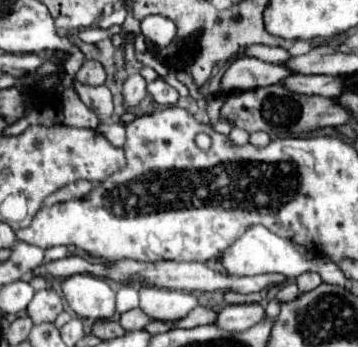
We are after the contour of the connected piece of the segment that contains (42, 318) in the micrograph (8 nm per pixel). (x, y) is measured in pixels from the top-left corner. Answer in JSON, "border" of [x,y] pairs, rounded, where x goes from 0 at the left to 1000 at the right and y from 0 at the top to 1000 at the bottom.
{"border":[[[106,836],[73,888],[73,899],[95,922],[95,934],[151,928],[173,893],[179,893],[179,876],[151,836]]]}

